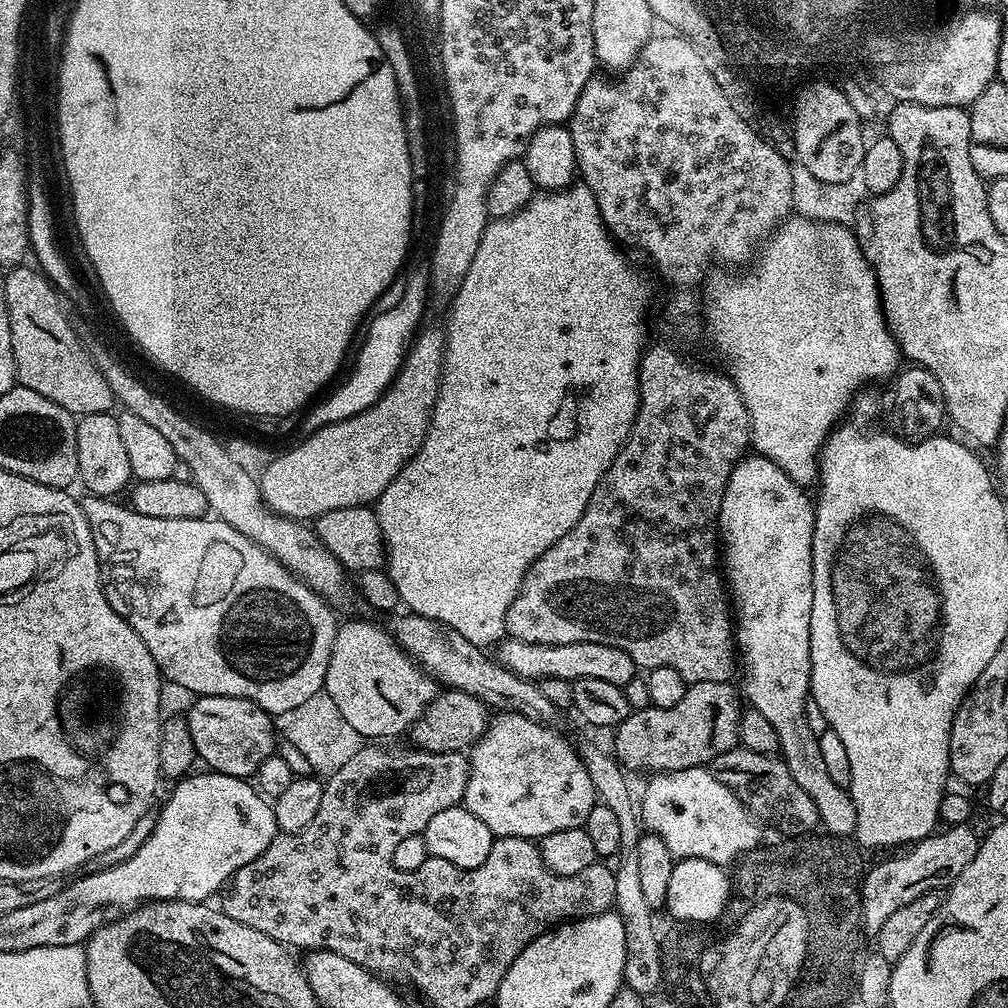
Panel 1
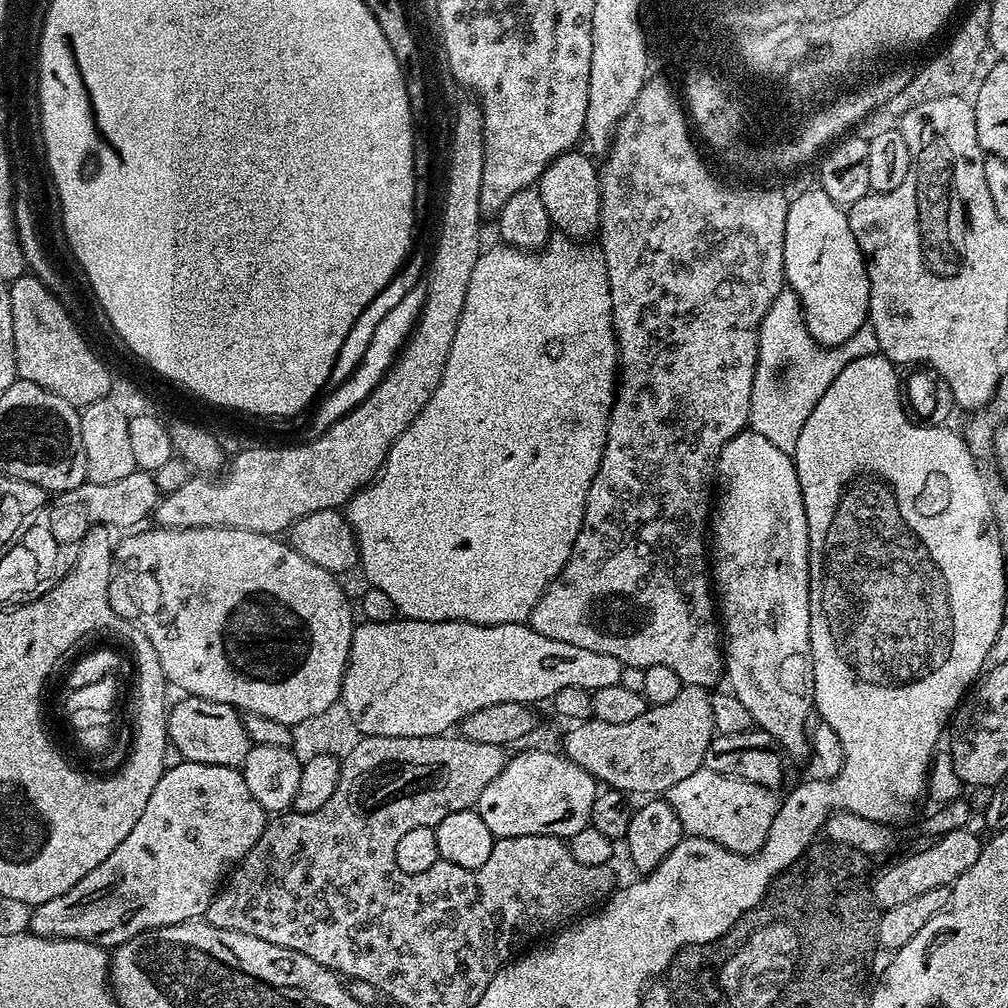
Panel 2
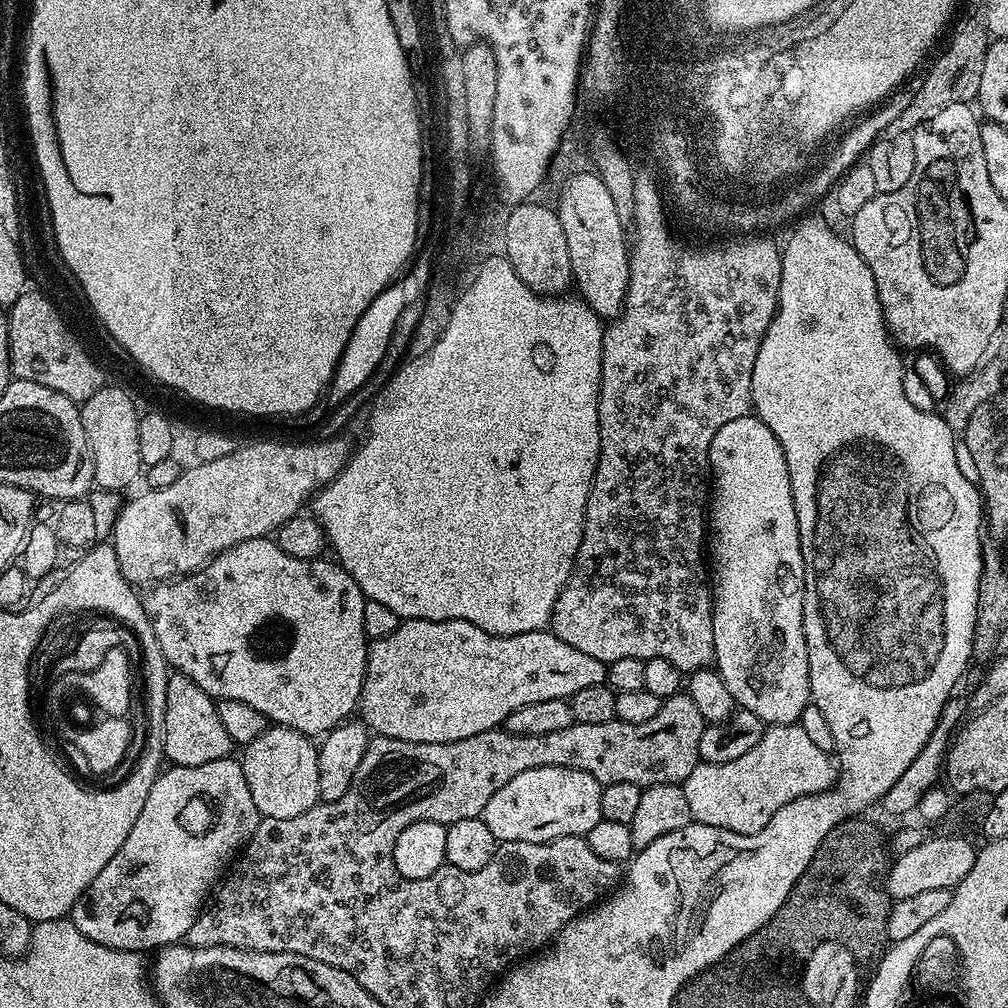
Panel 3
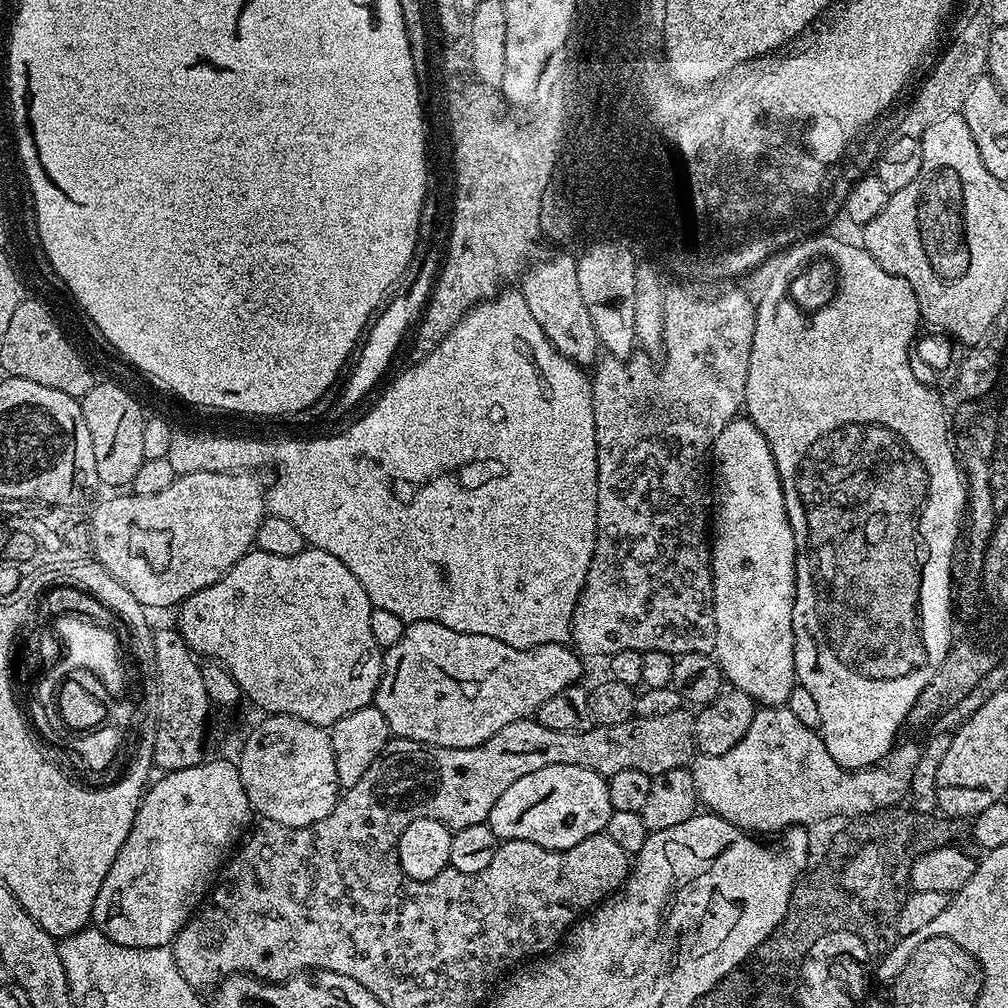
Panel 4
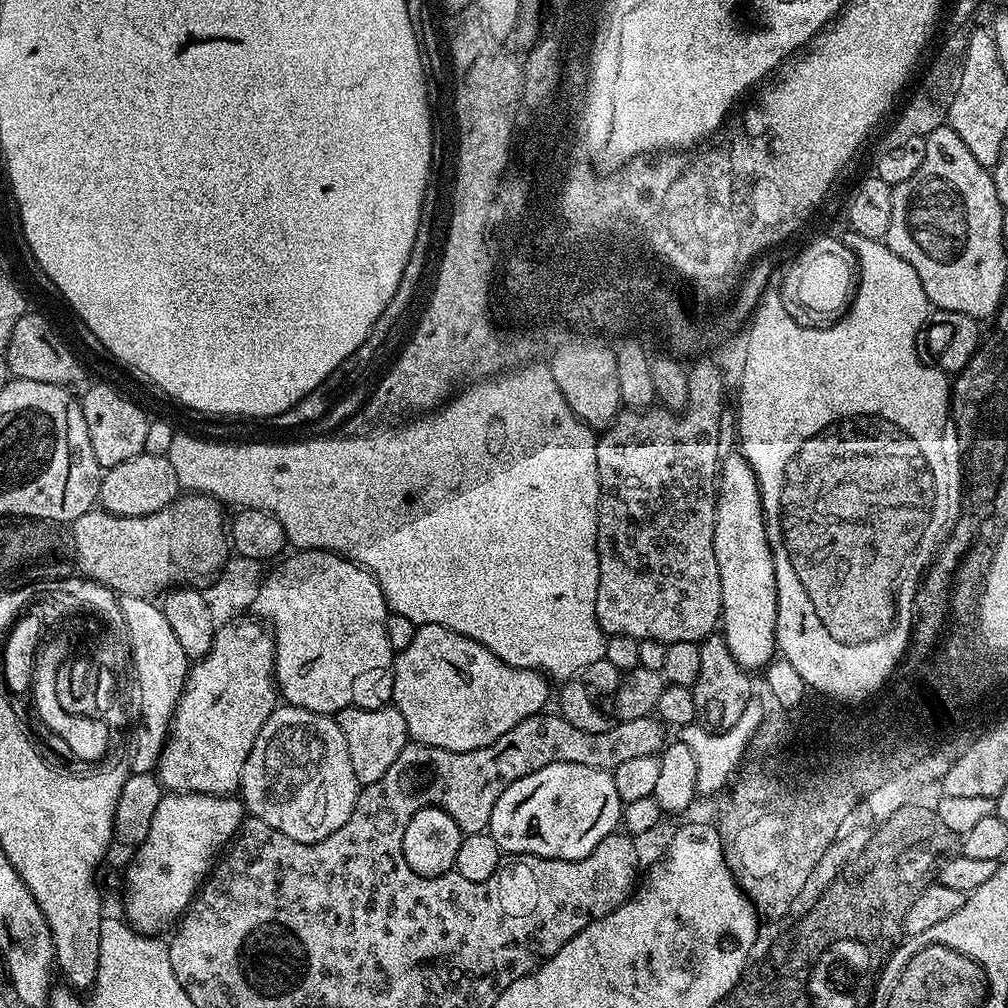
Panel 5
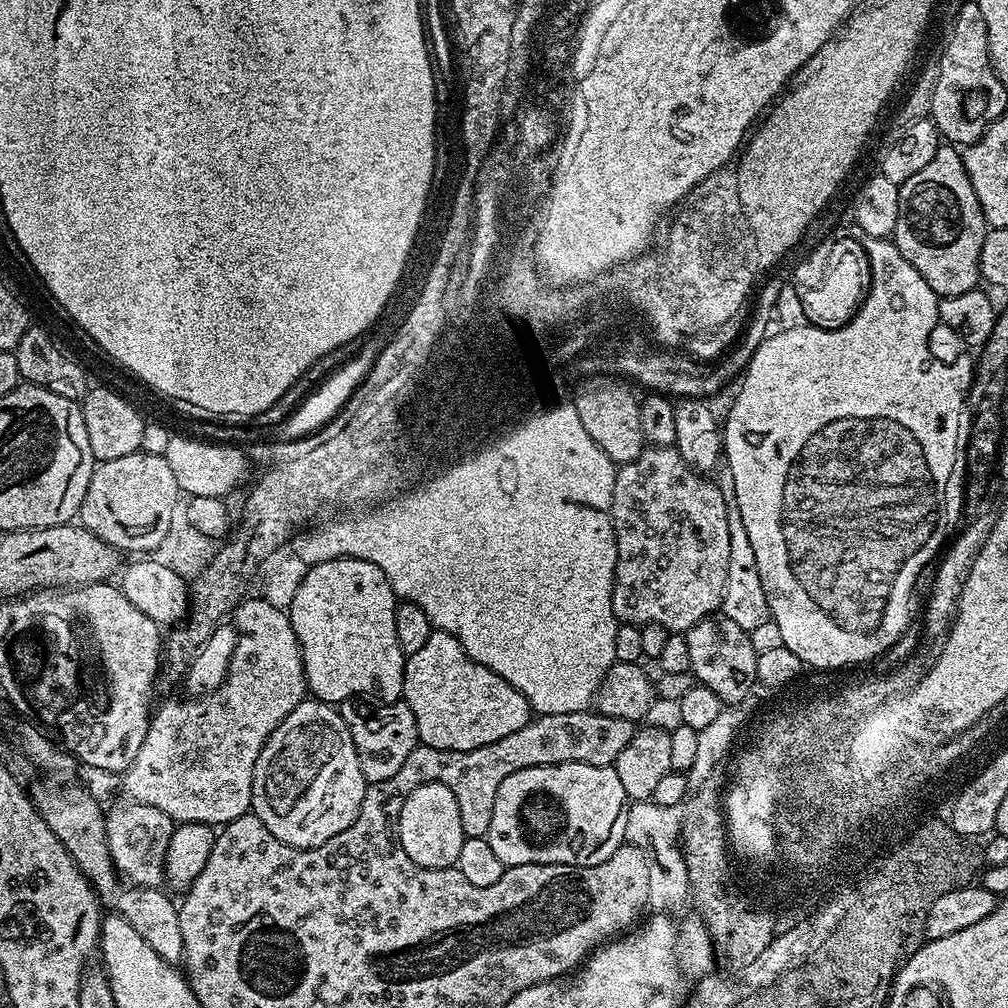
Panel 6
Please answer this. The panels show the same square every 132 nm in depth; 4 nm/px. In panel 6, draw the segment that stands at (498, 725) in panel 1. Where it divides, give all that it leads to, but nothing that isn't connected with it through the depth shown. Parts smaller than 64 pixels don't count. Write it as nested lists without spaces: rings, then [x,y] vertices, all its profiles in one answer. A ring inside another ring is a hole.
[[[551,764],[550,766],[538,766],[537,768],[527,768],[518,770],[498,786],[498,798],[494,798],[494,818],[490,818],[490,826],[486,833],[486,839],[490,842],[490,847],[494,854],[507,867],[526,866],[530,863],[536,864],[564,864],[566,867],[588,867],[598,866],[598,862],[606,862],[614,850],[618,850],[626,840],[626,824],[630,801],[626,790],[622,790],[622,782],[618,778],[615,767],[603,768],[602,766],[590,766],[589,764]]]

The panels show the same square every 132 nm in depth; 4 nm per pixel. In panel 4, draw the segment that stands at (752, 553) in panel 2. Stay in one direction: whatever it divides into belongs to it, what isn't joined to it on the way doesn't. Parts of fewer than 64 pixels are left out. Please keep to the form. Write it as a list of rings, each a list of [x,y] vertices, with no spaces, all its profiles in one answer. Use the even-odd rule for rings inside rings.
[[[737,418],[722,426],[722,434],[712,443],[710,453],[714,465],[714,523],[710,528],[710,551],[712,554],[712,597],[714,598],[714,622],[716,623],[716,661],[724,674],[725,681],[731,687],[742,690],[750,699],[760,706],[787,705],[790,694],[796,687],[796,667],[794,666],[794,630],[792,615],[794,614],[794,598],[796,597],[796,547],[794,534],[790,530],[790,518],[786,514],[786,502],[782,482],[778,474],[778,466],[774,462],[772,448],[766,442],[762,430],[747,418]]]

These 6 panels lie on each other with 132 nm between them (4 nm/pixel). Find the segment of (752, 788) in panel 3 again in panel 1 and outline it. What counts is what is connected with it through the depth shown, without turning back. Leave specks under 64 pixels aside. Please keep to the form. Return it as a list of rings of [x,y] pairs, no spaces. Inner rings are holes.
[[[707,767],[656,774],[649,780],[652,781],[644,792],[644,801],[638,804],[638,815],[651,835],[660,836],[662,842],[666,842],[666,850],[670,850],[676,860],[708,860],[711,864],[728,866],[731,860],[739,861],[761,843],[761,833],[745,819],[740,799],[714,779]]]

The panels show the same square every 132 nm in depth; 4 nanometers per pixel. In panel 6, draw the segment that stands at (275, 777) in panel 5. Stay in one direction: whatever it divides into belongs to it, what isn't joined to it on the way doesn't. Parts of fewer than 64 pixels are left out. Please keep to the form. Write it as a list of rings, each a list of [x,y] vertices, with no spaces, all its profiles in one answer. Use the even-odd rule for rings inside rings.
[[[305,698],[301,704],[294,706],[294,710],[290,710],[290,714],[286,714],[286,718],[282,718],[282,722],[276,727],[274,734],[270,734],[270,738],[266,738],[266,746],[262,746],[262,754],[258,754],[258,762],[254,766],[251,811],[266,826],[266,830],[270,830],[270,834],[274,834],[274,838],[295,848],[322,846],[322,842],[334,838],[334,834],[342,834],[342,830],[346,830],[346,826],[350,826],[354,822],[354,818],[358,818],[358,810],[362,806],[366,781],[362,774],[362,766],[358,762],[358,750],[354,746],[354,738],[348,729],[347,719],[343,715],[340,717],[336,712],[339,711],[333,705],[324,703],[323,700]]]

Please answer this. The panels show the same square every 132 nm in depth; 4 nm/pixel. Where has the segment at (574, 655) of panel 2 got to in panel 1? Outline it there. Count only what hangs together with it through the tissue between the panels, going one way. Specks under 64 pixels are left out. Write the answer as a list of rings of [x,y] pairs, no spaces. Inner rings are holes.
[[[352,620],[349,624],[341,623],[339,627],[337,627],[334,646],[330,654],[330,666],[326,670],[326,678],[324,679],[323,691],[334,702],[334,706],[338,706],[338,710],[342,710],[342,718],[346,718],[346,722],[350,722],[350,726],[354,726],[354,730],[358,730],[358,734],[362,738],[368,738],[368,736],[396,736],[399,732],[407,733],[412,725],[415,724],[416,719],[428,709],[428,703],[438,694],[438,685],[436,681],[397,644],[396,637],[392,635],[387,627],[379,628],[378,625],[367,624],[364,620]],[[511,638],[499,645],[504,667],[522,677],[524,680],[539,682],[546,677],[563,680],[581,680],[582,678],[602,678],[602,682],[614,682],[625,685],[638,676],[634,658],[618,646],[606,646],[598,642],[574,642],[573,644],[531,644]]]

